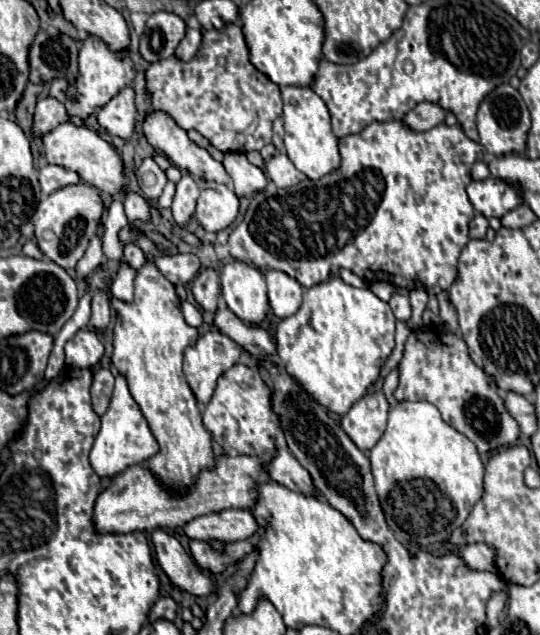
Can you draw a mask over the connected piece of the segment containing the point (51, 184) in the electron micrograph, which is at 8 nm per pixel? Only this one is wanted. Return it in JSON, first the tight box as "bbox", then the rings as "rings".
{"bbox":[40,165,80,193],"rings":[[[42,165],[40,167],[40,187],[44,193],[54,193],[66,185],[80,183],[78,173],[60,167],[60,165]]]}

